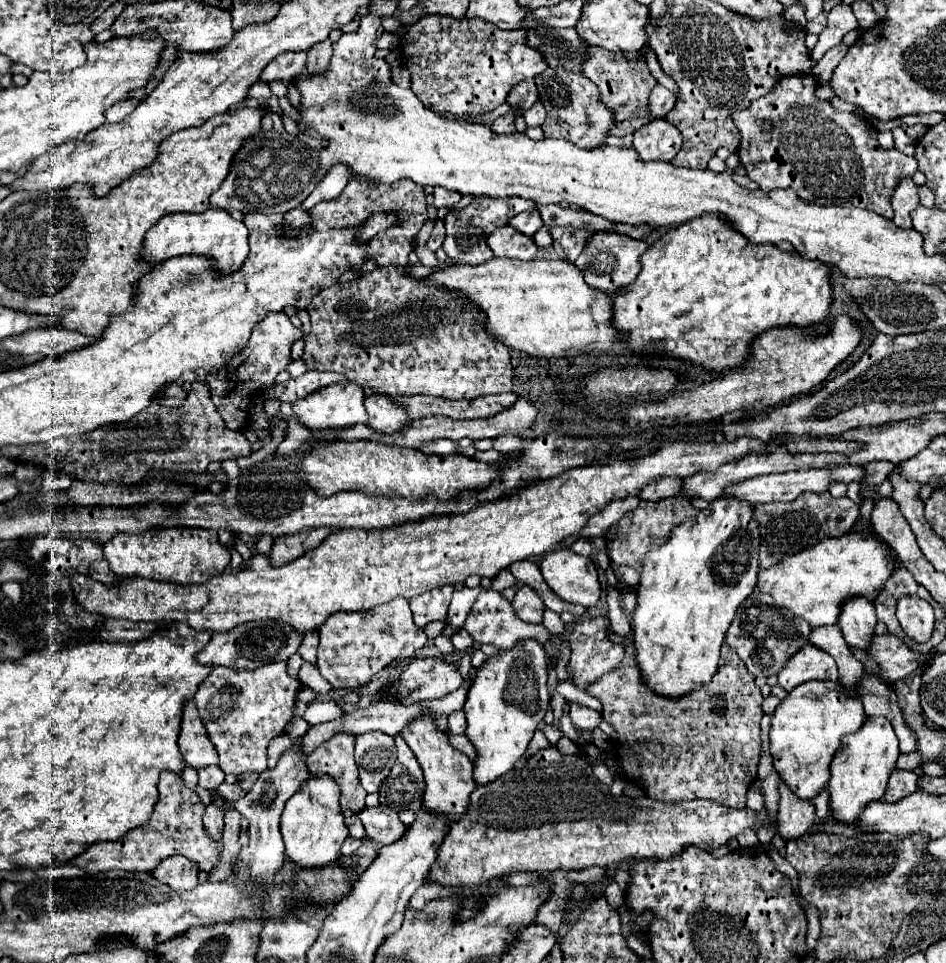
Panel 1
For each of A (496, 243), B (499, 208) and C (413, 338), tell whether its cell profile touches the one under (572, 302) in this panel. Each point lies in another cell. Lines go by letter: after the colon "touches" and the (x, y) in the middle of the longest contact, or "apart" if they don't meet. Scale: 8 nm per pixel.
A: touches (514, 258)
B: touches (474, 264)
C: touches (475, 308)

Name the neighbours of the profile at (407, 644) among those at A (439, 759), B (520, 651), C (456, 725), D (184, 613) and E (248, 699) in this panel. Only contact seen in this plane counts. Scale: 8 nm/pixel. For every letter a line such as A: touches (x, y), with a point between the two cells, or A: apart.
A: apart
B: apart
C: apart
D: touches (362, 609)
E: apart

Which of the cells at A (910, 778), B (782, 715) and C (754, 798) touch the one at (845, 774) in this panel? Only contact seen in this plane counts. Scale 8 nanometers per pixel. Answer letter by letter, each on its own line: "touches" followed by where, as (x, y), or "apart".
A: touches (887, 783)
B: touches (841, 749)
C: apart

